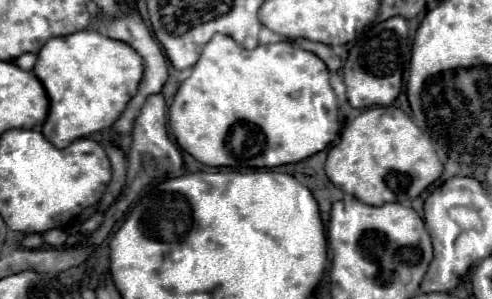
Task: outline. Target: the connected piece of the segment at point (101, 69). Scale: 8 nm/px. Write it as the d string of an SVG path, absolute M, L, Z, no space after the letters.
M81 30L47 40L37 54L33 74L43 82L51 100L43 134L57 148L67 148L77 138L113 126L137 92L143 76L143 58L129 44L103 36L97 30Z

